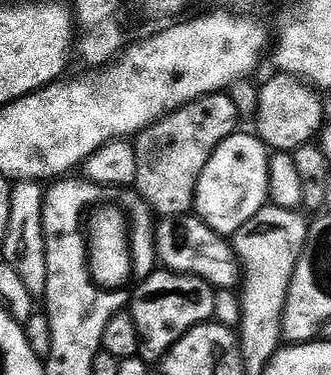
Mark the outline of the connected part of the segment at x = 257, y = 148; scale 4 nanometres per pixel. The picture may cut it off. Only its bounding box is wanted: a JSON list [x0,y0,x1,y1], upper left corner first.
[195,133,270,237]

